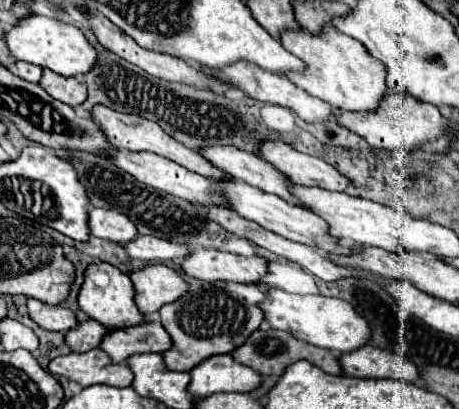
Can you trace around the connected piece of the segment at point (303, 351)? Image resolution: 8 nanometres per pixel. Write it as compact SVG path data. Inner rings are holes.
M256 330L256 332L252 332L250 338L242 346L238 346L236 350L230 352L230 356L236 362L240 362L240 364L244 364L244 366L248 366L252 370L256 370L258 374L268 374L268 376L282 374L284 366L288 366L290 362L296 362L296 360L308 360L308 362L312 362L314 366L322 368L328 374L342 374L338 358L336 358L334 352L310 346L308 342L292 338L292 334L284 334L280 330L278 332L276 330Z

